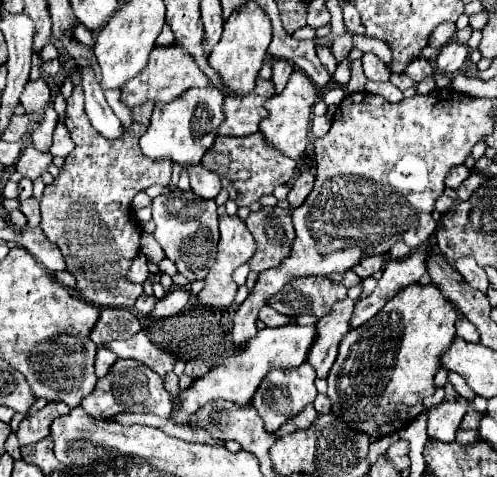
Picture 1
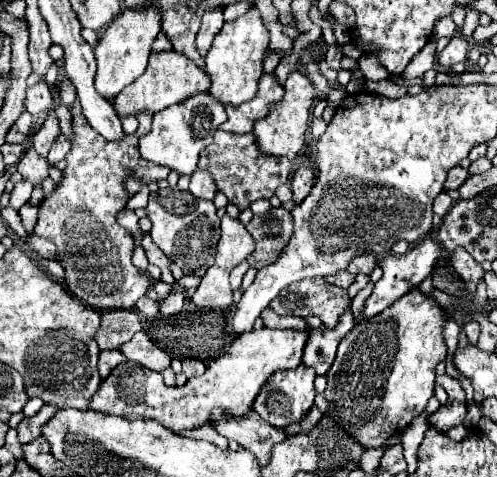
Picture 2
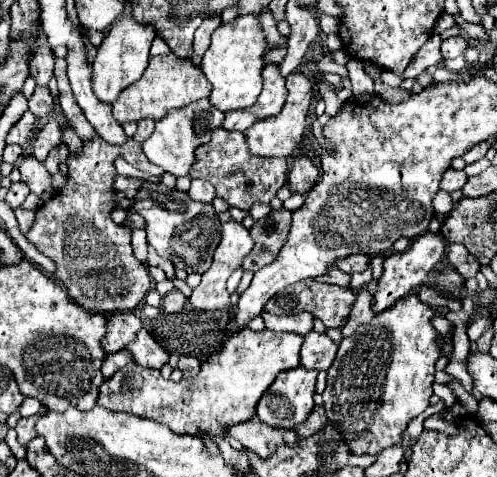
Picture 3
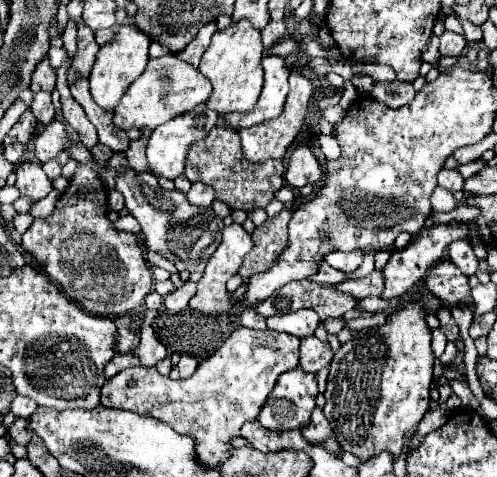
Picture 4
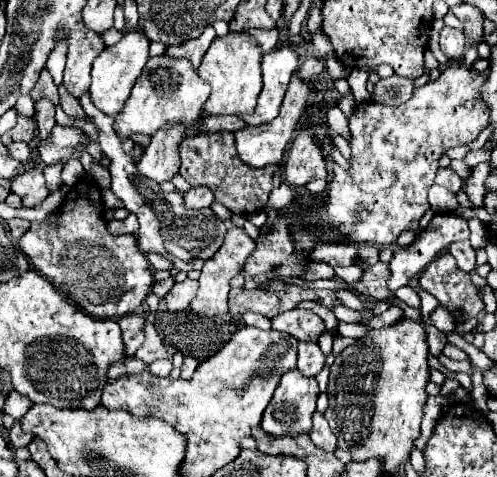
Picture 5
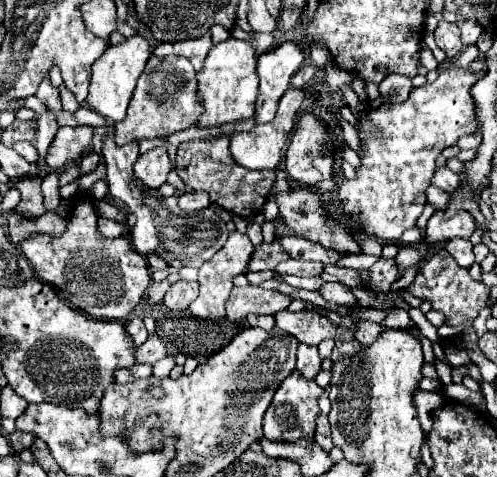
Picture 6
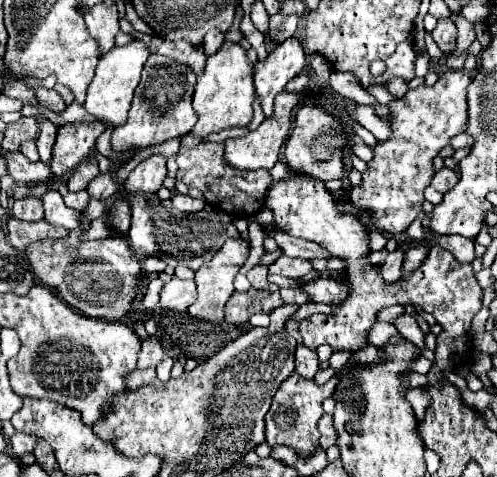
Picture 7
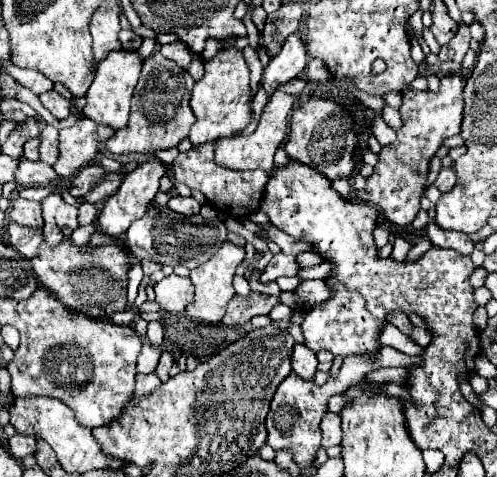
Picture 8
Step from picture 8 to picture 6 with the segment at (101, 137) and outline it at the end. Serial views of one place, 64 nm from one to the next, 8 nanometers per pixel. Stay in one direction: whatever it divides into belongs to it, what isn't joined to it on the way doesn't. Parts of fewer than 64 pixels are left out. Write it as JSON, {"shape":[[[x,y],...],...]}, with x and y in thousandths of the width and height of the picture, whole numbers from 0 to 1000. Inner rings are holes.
{"shape":[[[125,264],[117,268],[105,310],[97,310],[97,327],[89,327],[89,340],[97,352],[125,361],[133,348],[157,340],[165,323],[185,302],[185,268],[181,264]]]}

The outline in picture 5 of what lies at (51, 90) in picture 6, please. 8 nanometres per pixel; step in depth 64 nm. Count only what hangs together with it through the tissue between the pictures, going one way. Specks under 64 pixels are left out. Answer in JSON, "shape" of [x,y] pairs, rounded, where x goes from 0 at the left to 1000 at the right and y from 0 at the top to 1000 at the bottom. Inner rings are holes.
{"shape":[[[89,143],[89,151],[80,155],[80,168],[76,168],[72,180],[64,184],[60,201],[64,201],[68,210],[76,210],[80,201],[93,201],[93,205],[101,205],[109,218],[117,218],[117,184],[113,184],[113,176],[109,176],[109,168],[105,168],[105,159],[101,159],[101,151],[97,151],[93,143]]]}

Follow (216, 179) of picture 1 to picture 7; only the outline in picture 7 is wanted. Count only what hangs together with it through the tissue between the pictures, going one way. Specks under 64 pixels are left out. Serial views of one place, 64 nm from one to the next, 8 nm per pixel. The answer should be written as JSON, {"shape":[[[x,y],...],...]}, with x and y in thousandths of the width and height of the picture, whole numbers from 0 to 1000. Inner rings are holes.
{"shape":[[[350,407],[346,411],[346,428],[366,440],[366,444],[398,444],[414,432],[414,419],[406,415],[386,415],[386,411],[366,411],[366,407]]]}

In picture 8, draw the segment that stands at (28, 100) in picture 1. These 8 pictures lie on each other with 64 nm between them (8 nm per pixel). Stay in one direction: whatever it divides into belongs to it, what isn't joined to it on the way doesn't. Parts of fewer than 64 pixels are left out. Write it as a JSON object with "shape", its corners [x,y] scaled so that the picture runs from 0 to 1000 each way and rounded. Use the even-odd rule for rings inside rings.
{"shape":[[[89,264],[80,277],[80,335],[105,348],[113,331],[117,331],[117,273],[109,264]]]}

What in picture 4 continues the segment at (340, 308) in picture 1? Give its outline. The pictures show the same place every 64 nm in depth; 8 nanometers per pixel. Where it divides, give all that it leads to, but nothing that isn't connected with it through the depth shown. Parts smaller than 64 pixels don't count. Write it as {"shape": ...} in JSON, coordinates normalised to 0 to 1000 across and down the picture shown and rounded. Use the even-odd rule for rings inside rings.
{"shape":[[[817,633],[781,658],[773,679],[716,692],[708,713],[692,717],[676,742],[664,721],[636,704],[620,704],[604,721],[608,776],[636,784],[664,767],[660,813],[652,822],[652,872],[664,881],[684,935],[724,964],[740,964],[769,943],[781,943],[801,960],[813,931],[813,906],[825,893],[837,893],[865,855],[873,738],[865,730],[869,692],[857,683],[857,658],[861,654],[845,633]]]}

